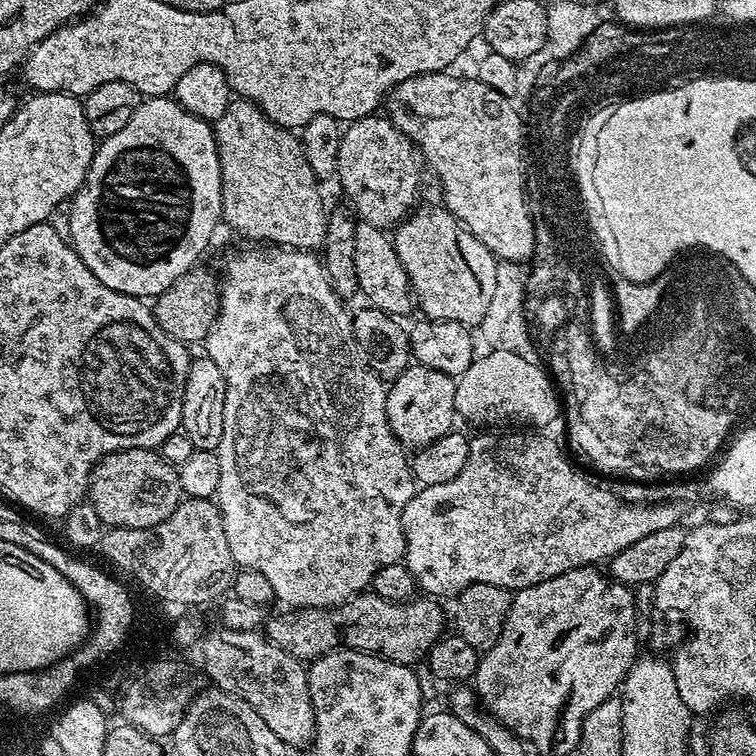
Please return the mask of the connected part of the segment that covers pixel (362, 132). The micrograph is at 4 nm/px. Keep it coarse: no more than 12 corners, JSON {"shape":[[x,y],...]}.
{"shape":[[384,114],[343,129],[335,179],[361,221],[417,207],[416,145]]}

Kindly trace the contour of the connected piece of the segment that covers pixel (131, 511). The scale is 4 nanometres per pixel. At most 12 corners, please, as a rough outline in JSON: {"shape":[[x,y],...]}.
{"shape":[[151,448],[103,456],[87,499],[108,528],[149,528],[180,505]]}

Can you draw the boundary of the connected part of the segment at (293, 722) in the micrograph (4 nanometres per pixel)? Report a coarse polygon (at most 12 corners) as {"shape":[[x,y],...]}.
{"shape":[[267,635],[203,637],[219,691],[289,749],[316,734],[307,667]]}

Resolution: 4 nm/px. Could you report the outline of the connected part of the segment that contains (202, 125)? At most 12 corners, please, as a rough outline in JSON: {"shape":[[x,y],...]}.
{"shape":[[141,99],[97,143],[70,243],[161,296],[222,224],[213,125]]}

